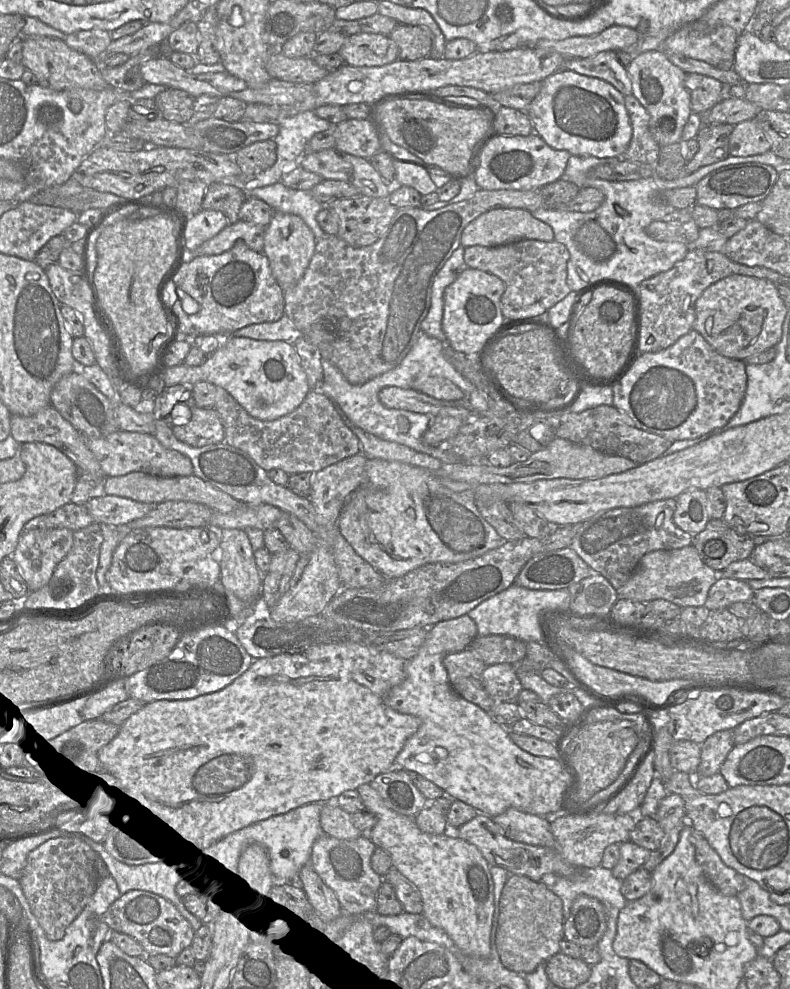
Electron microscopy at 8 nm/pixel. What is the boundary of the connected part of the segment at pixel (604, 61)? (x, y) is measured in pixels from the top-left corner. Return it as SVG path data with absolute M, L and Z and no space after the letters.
M603 51L584 59L566 59L562 69L604 80L624 96L632 94L632 82L627 68L619 62L615 51Z

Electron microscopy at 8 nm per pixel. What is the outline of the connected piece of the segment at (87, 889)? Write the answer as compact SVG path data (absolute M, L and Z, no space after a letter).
M75 834L51 838L28 854L19 882L49 940L62 939L67 927L92 898L99 884L98 859L98 853Z

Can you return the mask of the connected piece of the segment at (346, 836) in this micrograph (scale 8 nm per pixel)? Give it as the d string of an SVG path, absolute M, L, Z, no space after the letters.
M335 802L324 803L320 812L320 826L323 834L342 840L353 840L362 833L354 827L350 814L342 810Z

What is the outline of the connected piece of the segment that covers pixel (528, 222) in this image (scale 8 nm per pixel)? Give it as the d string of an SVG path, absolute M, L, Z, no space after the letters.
M518 208L491 209L468 224L461 237L461 245L496 247L519 240L536 239L539 241L553 241L552 228L543 221L535 218L530 211Z

